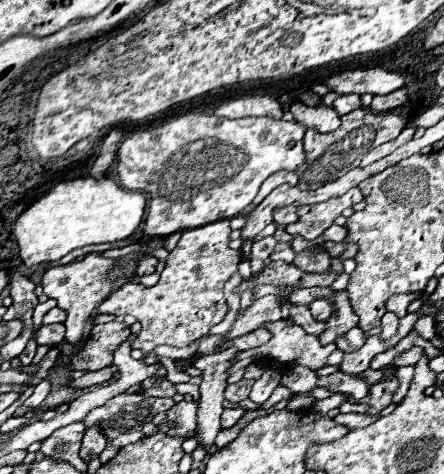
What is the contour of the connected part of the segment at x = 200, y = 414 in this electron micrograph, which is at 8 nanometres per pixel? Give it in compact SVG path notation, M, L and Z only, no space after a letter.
M235 348L223 350L219 354L201 356L193 362L195 368L201 370L201 384L199 384L199 408L197 408L197 440L205 448L207 456L211 456L211 448L215 436L219 434L219 416L223 412L223 390L227 386L225 370L231 366L233 356L237 354Z

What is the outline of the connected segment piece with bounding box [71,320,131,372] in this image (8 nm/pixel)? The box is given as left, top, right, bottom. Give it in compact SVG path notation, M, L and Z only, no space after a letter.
M109 322L109 324L95 324L91 330L89 340L73 356L71 368L73 370L101 370L113 362L113 352L129 338L131 330L125 322Z

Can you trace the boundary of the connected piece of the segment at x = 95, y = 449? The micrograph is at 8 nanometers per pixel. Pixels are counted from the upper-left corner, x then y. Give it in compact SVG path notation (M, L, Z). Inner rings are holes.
M91 426L87 432L85 432L85 436L83 436L83 448L87 450L87 452L93 452L93 454L101 454L103 450L105 450L105 446L107 446L107 436L103 434L103 430L99 428L99 426Z

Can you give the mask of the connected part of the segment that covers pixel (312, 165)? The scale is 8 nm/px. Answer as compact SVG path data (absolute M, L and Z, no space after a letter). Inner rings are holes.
M359 108L353 110L345 116L341 116L341 126L335 132L329 134L321 134L321 132L313 132L307 130L305 132L305 152L307 152L307 160L303 164L303 168L297 172L299 174L299 188L301 190L313 190L319 188L331 180L341 178L343 174L347 174L351 168L357 168L359 162L363 160L363 156L377 148L379 144L385 144L389 140L395 140L401 130L405 128L405 118L393 114L393 112L371 112L369 108Z

